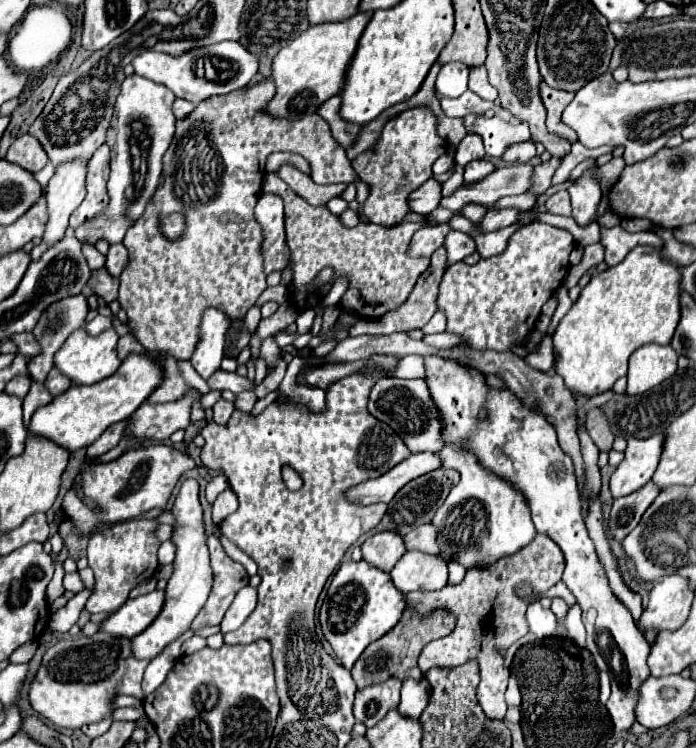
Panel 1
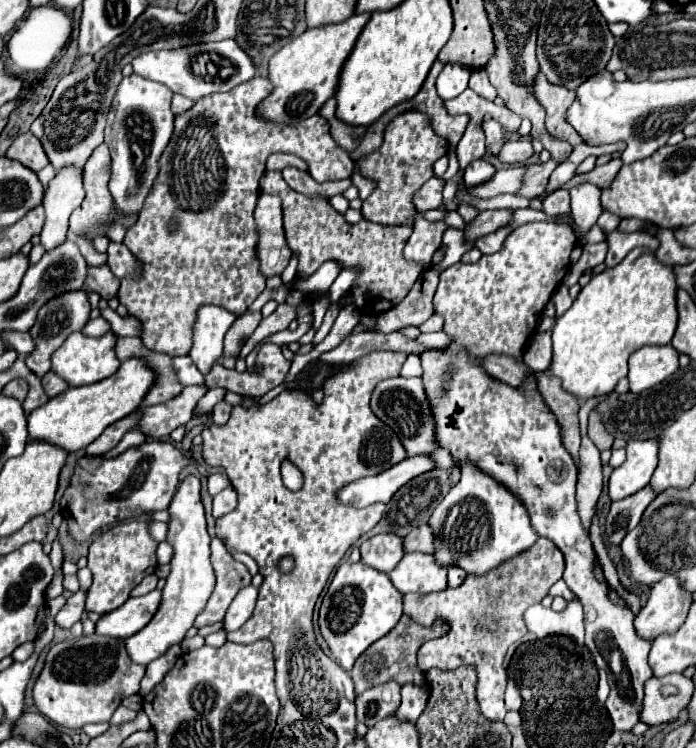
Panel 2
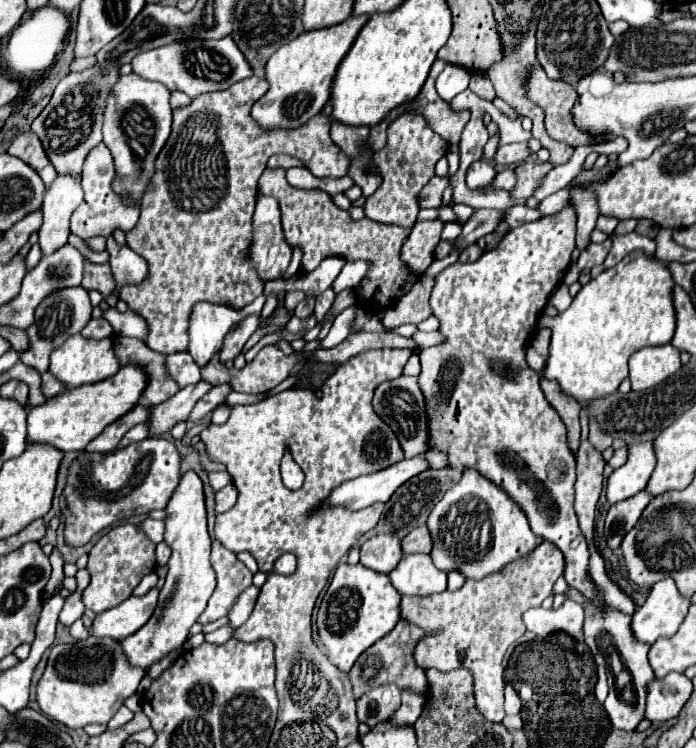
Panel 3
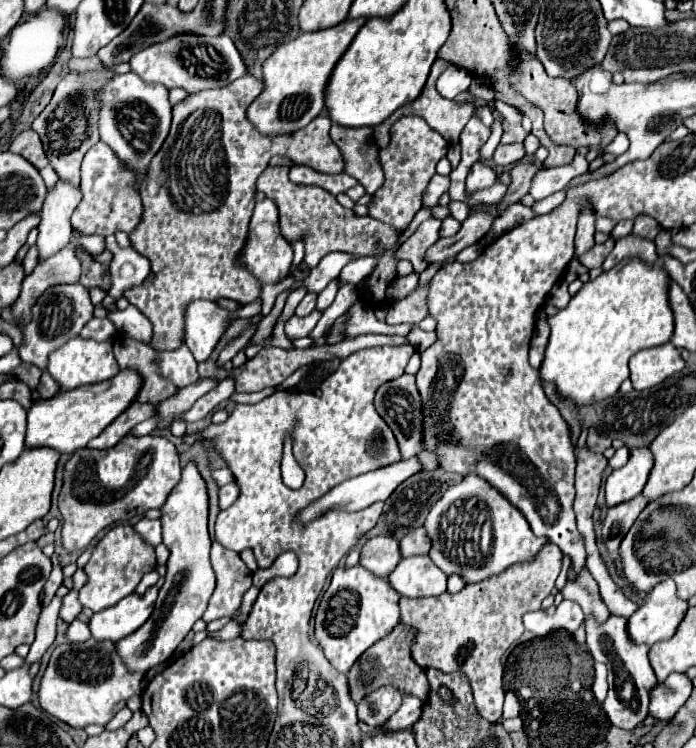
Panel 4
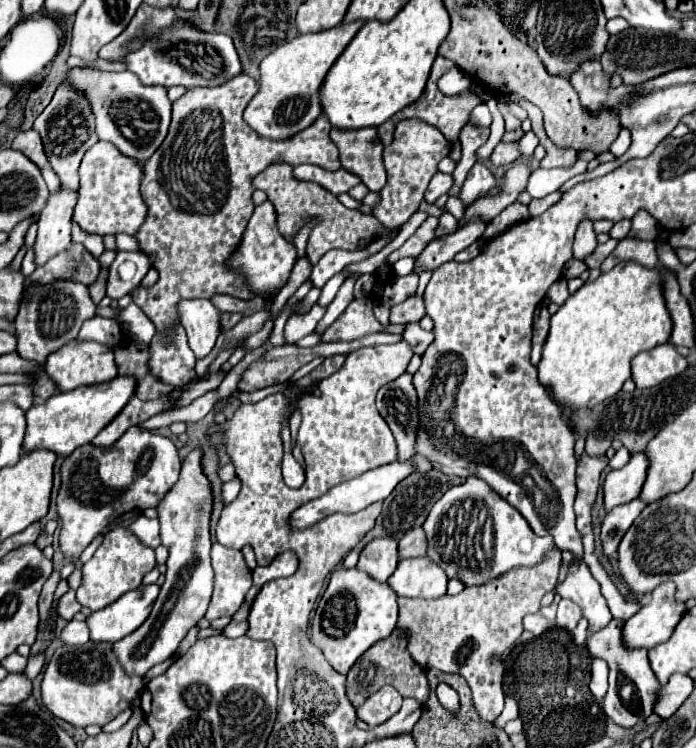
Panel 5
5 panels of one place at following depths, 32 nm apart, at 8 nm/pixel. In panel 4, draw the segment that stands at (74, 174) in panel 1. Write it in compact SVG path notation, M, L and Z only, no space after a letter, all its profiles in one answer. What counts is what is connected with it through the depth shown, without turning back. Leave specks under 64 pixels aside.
M60 180L54 190L48 192L44 208L40 212L38 224L38 262L54 256L62 248L70 244L72 238L72 224L70 216L80 202L80 190L64 184Z

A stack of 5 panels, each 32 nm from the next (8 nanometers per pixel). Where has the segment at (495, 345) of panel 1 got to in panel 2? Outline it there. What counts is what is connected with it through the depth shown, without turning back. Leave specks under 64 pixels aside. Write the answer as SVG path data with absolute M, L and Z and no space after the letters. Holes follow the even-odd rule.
M564 220L564 222L530 222L530 224L524 224L524 226L516 228L514 232L510 232L510 236L508 236L508 238L504 240L504 244L502 244L502 250L498 250L498 252L494 252L494 254L482 256L476 264L458 262L458 264L446 268L444 272L440 272L440 282L438 282L438 288L436 288L436 292L434 292L434 300L432 300L432 302L434 302L434 312L444 318L444 328L442 328L442 330L444 330L444 334L448 334L448 336L452 338L452 342L450 342L446 348L432 348L432 350L426 350L426 352L420 354L422 370L424 370L424 374L422 374L422 384L424 384L424 392L426 392L426 396L428 396L430 412L432 412L432 418L434 418L436 444L438 444L440 448L450 450L454 460L458 460L458 462L460 462L460 460L468 460L470 464L476 464L478 470L482 470L484 474L488 474L490 478L494 478L496 482L500 482L502 486L506 486L506 488L524 504L524 508L528 510L530 522L532 522L532 528L536 530L536 534L548 538L548 540L552 540L552 542L560 548L560 552L564 554L566 570L564 570L564 576L562 576L562 578L564 578L564 582L568 584L568 588L580 598L580 602L582 602L582 606L584 606L586 646L590 648L594 660L596 660L596 662L604 662L604 666L606 666L606 670L608 670L610 696L608 696L608 700L606 700L606 710L608 710L608 714L610 714L610 718L612 718L616 730L632 730L632 728L640 722L642 700L644 700L644 684L646 684L646 680L652 678L652 670L650 670L648 660L646 660L646 658L648 658L648 652L650 652L650 642L640 640L640 638L636 636L636 630L632 628L632 616L634 616L634 614L628 612L628 610L624 610L624 608L616 608L616 606L608 600L606 584L600 584L600 582L592 576L592 570L594 570L594 548L592 548L592 542L590 542L590 538L586 536L586 532L584 532L584 528L582 528L582 524L580 524L578 512L576 512L576 496L574 496L574 494L576 494L576 488L574 488L574 486L576 486L576 464L574 464L574 458L570 456L570 452L568 452L568 450L564 448L564 444L562 444L562 426L560 426L558 418L554 416L554 412L546 406L542 394L538 392L536 376L534 376L534 374L526 374L520 386L510 386L510 384L506 384L506 382L502 382L502 380L490 376L490 374L486 372L486 368L484 368L484 358L488 358L488 356L492 356L492 354L496 354L496 356L510 356L510 358L522 362L522 358L524 358L524 348L526 348L526 344L528 344L528 340L530 340L530 336L532 336L532 332L534 332L534 328L536 328L536 324L538 324L538 316L540 316L542 308L546 306L546 302L550 300L552 292L560 286L564 274L568 272L570 252L574 250L574 246L576 246L576 234L574 234L572 224L570 224L568 220ZM614 652L620 654L620 662L614 662L614 658L612 658Z

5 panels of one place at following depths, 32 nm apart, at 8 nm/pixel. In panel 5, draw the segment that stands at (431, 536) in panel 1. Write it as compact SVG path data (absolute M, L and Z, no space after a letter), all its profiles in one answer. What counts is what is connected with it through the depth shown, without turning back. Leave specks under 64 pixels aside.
M408 530L398 540L398 554L400 558L414 558L414 556L426 556L426 536L424 530Z

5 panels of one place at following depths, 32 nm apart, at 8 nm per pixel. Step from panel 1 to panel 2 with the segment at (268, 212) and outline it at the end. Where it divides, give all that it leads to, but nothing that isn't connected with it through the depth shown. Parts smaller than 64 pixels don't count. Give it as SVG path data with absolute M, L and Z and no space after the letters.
M260 194L254 210L254 222L258 232L256 258L260 262L260 272L264 274L264 278L280 276L292 256L292 250L288 248L282 230L280 198Z

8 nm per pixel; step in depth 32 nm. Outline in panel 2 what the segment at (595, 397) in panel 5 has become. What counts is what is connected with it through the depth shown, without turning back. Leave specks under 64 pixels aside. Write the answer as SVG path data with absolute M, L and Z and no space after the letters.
M634 248L618 266L606 268L592 276L592 280L580 290L574 304L558 318L542 315L537 324L538 331L552 332L552 362L546 370L548 376L562 380L562 388L580 400L600 398L614 392L616 384L628 376L628 358L642 346L670 344L678 312L676 312L676 280L672 266L662 264L654 252Z

